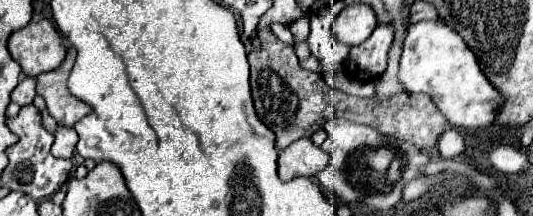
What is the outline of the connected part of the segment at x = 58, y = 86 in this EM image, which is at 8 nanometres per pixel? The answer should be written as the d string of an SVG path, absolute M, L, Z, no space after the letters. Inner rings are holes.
M69 47L65 61L57 69L37 77L37 95L45 99L47 111L57 121L57 125L63 125L63 127L73 127L79 119L91 113L91 107L79 101L77 97L73 97L65 85L73 69L75 55L77 55L75 49Z

